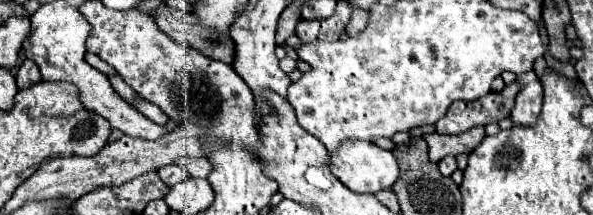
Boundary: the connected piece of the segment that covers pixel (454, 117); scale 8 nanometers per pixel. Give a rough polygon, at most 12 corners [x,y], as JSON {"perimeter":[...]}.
{"perimeter":[[517,82],[475,102],[453,102],[435,124],[439,134],[461,134],[507,118]]}

